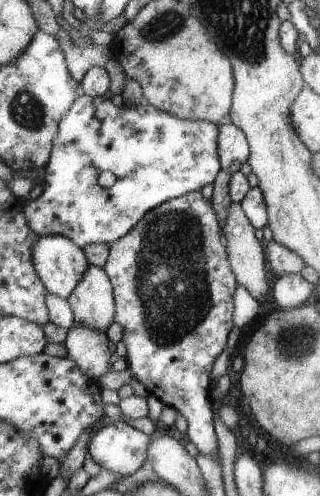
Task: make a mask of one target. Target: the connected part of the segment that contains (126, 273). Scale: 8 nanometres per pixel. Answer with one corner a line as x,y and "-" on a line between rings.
201,190
164,201
148,212
134,229
109,246
103,267
114,287
115,322
123,328
121,340
127,348
127,368
151,394
186,418
189,442
202,454
218,460
218,438
208,398
210,372
216,358
226,348
226,338
232,330
232,294
239,282
231,267
222,223
214,204

